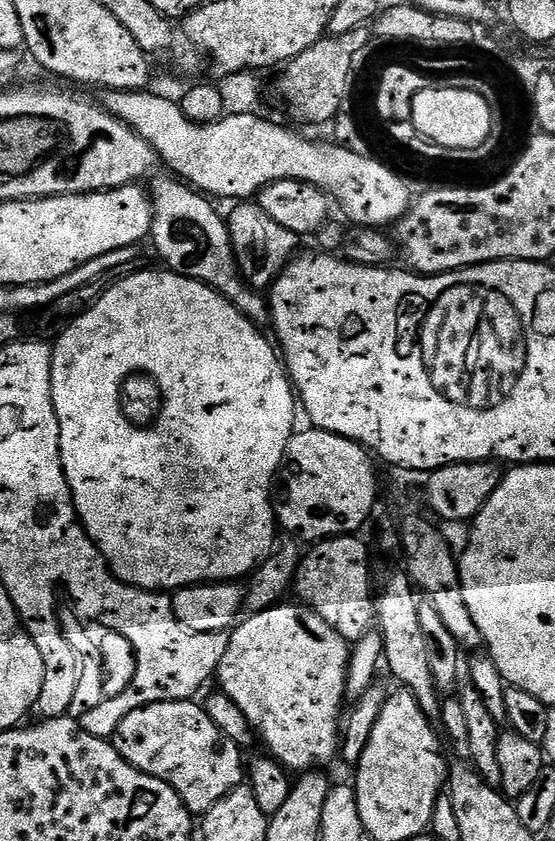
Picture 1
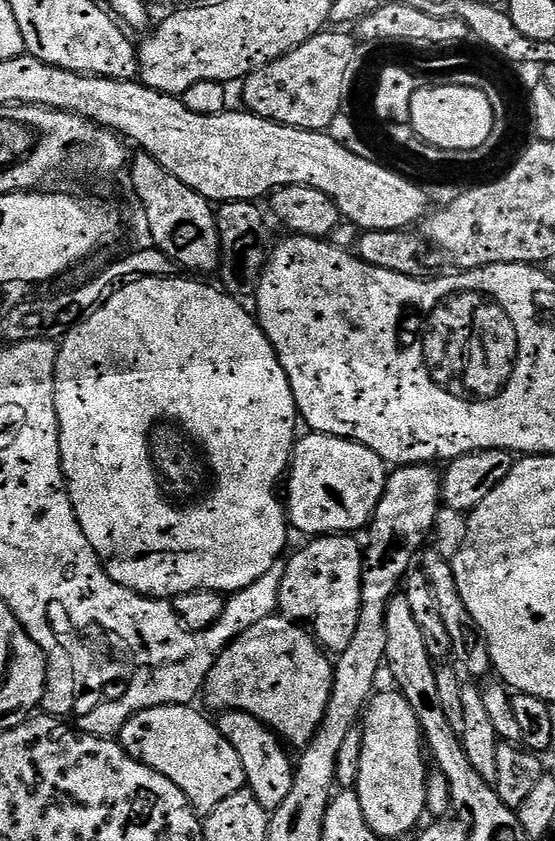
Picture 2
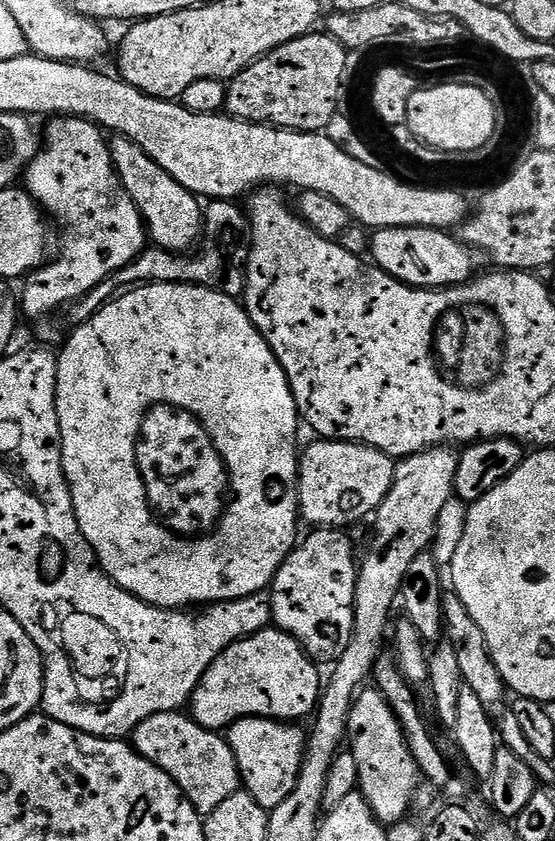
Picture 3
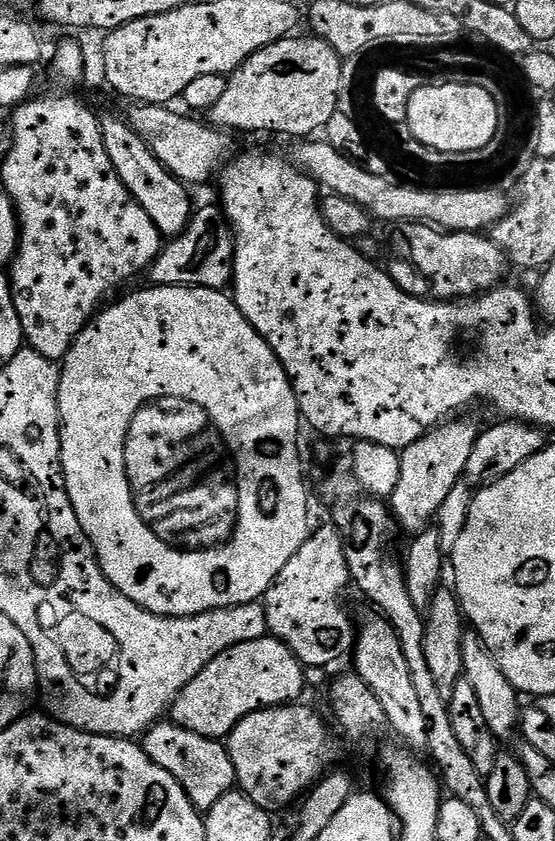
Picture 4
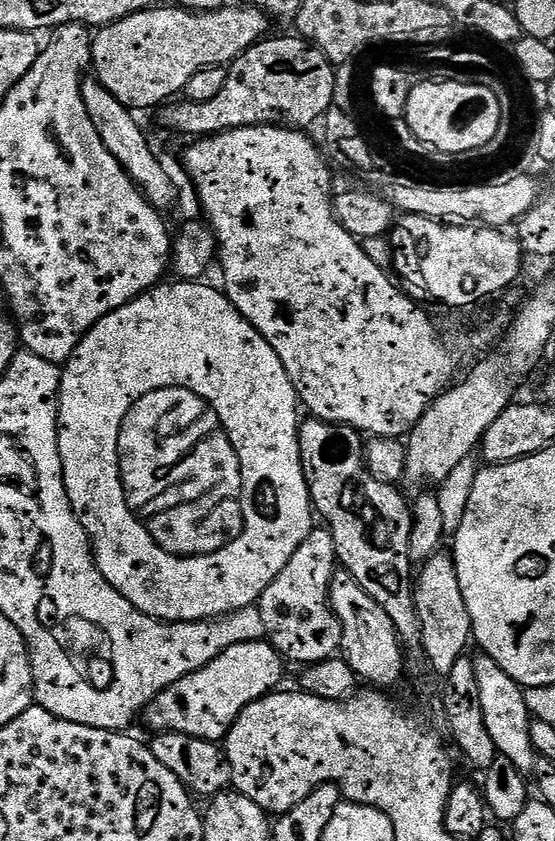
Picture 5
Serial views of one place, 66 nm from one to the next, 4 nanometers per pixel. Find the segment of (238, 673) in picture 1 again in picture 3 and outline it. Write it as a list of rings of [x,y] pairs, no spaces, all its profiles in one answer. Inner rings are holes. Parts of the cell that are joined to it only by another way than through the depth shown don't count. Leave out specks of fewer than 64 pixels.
[[[275,626],[263,628],[262,631],[255,632],[244,640],[234,642],[225,652],[218,654],[218,658],[214,658],[214,662],[200,679],[200,685],[194,690],[190,701],[190,715],[204,728],[213,730],[227,729],[246,716],[300,722],[303,716],[311,717],[317,704],[320,703],[322,676],[320,680],[320,672],[316,668],[319,668],[317,661],[313,660],[290,634]]]

